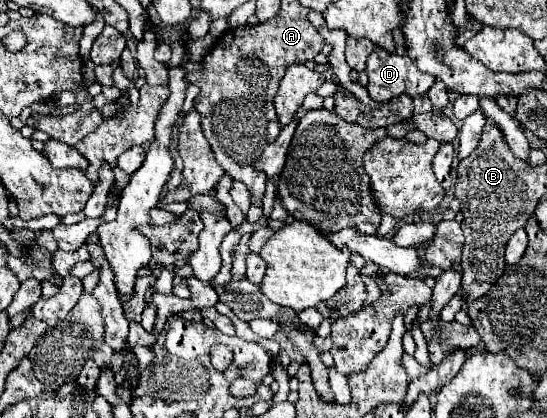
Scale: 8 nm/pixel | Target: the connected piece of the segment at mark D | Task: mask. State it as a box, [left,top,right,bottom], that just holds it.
[366,36,434,102]

